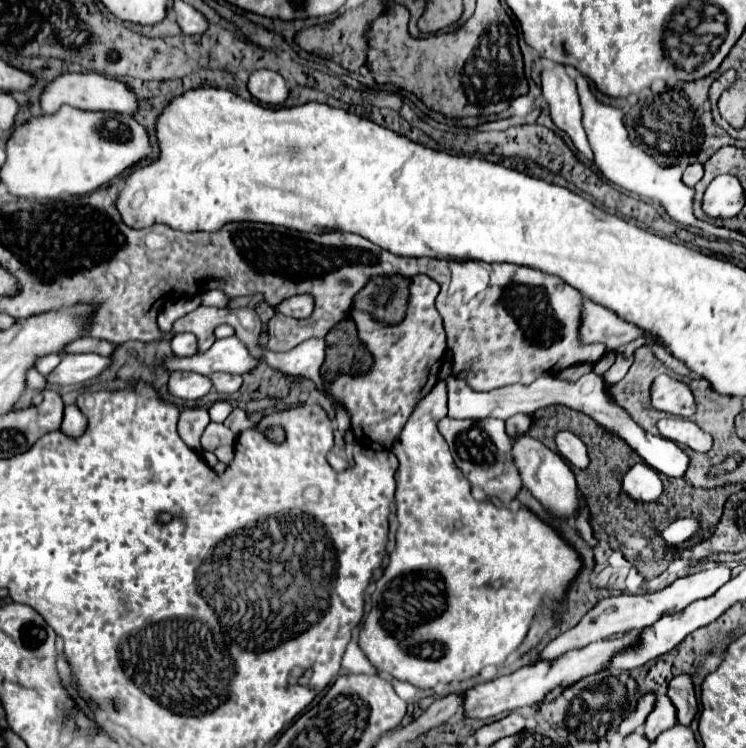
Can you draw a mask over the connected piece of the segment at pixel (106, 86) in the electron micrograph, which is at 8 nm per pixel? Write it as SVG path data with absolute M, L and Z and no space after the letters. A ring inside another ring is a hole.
M66 73L48 83L40 95L40 105L46 115L56 113L62 105L70 105L84 111L114 111L114 113L138 113L138 95L122 81L100 73Z

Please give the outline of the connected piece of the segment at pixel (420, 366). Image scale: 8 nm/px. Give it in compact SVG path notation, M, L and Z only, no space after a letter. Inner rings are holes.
M416 275L410 285L410 303L402 323L388 327L374 321L368 313L352 311L358 337L372 353L374 365L366 375L340 375L334 383L324 383L324 389L328 389L338 403L348 407L352 413L352 433L354 437L360 433L368 447L392 449L418 401L438 383L438 371L446 355L446 333L434 305L436 295L438 283L428 279L428 275Z

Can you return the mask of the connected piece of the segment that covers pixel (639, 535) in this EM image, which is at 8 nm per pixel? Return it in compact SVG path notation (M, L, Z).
M552 405L552 407L540 409L538 413L534 413L534 425L532 425L530 435L534 439L542 441L548 449L556 451L554 435L560 429L572 431L588 447L590 465L588 465L588 469L574 469L574 475L576 475L580 493L584 495L584 499L588 503L590 527L594 529L594 537L598 541L606 541L612 549L614 549L614 545L652 545L652 547L656 547L654 555L664 559L668 545L662 541L660 533L672 521L682 519L682 517L694 517L702 525L704 533L714 531L714 527L722 515L722 505L730 495L730 489L728 491L724 487L720 487L720 489L696 489L696 487L688 485L684 479L666 477L664 479L664 493L660 495L658 501L634 503L622 491L622 475L628 471L628 465L622 461L622 457L620 457L622 453L618 453L616 443L610 443L610 441L614 441L614 437L602 435L602 427L596 421L592 421L590 417L586 417L584 413L572 411L572 409L562 407L562 405Z

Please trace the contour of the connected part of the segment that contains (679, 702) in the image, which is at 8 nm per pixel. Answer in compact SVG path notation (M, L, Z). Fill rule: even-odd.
M686 673L676 675L668 685L668 697L672 699L672 703L678 711L678 723L690 725L696 711L698 711L698 701L696 701L692 677L688 677Z

